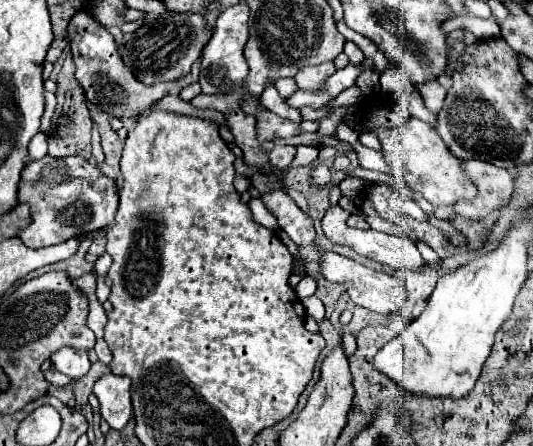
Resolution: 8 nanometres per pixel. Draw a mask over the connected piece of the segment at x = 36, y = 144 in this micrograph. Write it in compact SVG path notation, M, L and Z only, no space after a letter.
M38 132L32 140L30 140L30 160L38 160L38 158L44 158L47 155L47 138L44 136L44 132Z

